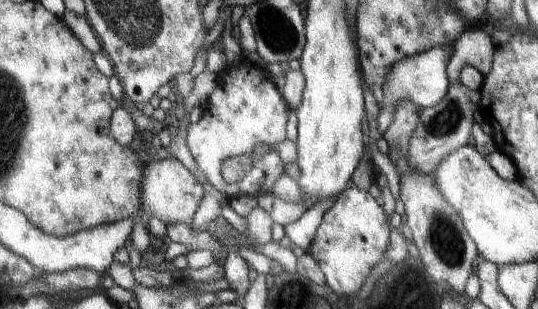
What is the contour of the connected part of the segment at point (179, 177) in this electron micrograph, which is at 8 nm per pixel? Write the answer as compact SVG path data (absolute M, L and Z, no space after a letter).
M159 160L144 164L143 180L141 181L141 213L145 218L155 216L163 224L185 222L191 224L201 200L203 200L203 186L196 176L187 170L180 160Z

